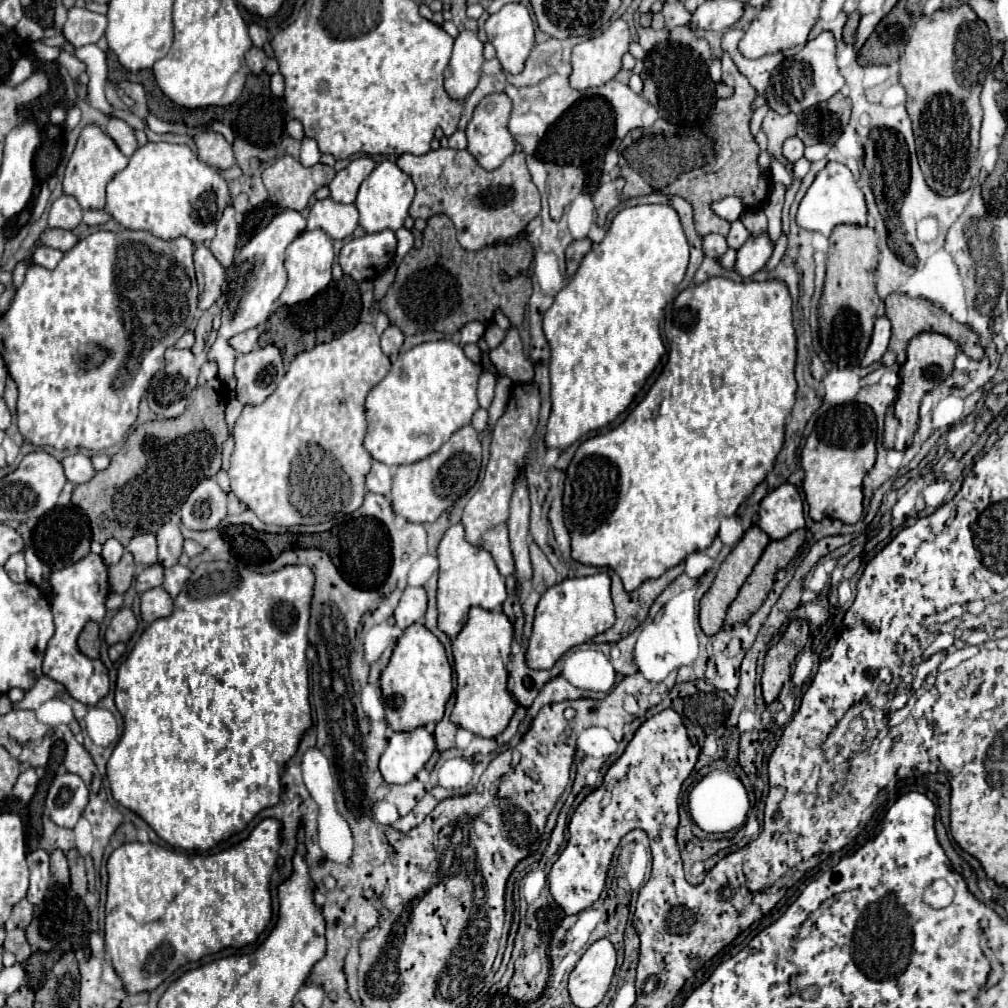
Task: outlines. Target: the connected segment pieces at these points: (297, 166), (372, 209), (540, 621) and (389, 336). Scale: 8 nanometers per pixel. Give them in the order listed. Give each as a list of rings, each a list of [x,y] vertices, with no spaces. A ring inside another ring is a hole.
[[[285,155],[263,171],[263,183],[275,205],[303,211],[309,197],[335,177],[335,169],[323,163],[303,167],[295,157]]]
[[[381,161],[371,175],[361,183],[359,195],[355,201],[355,207],[359,211],[359,225],[367,233],[377,233],[377,231],[397,231],[403,227],[403,221],[407,217],[409,205],[415,195],[415,185],[407,173],[403,173],[395,163],[391,161]]]
[[[601,571],[589,577],[565,579],[549,587],[535,611],[533,635],[527,649],[527,665],[531,669],[551,669],[563,653],[571,647],[581,645],[595,635],[607,631],[615,623],[615,611],[611,603],[611,577]]]
[[[389,325],[385,329],[385,333],[381,335],[381,349],[385,355],[397,355],[399,349],[403,345],[403,333],[399,331],[399,327]]]

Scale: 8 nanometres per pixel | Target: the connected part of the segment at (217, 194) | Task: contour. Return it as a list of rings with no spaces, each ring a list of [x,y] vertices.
[[[147,143],[129,157],[129,165],[107,185],[105,211],[127,229],[149,231],[159,239],[187,237],[193,243],[203,243],[213,239],[215,225],[227,205],[227,181],[217,169],[199,161],[189,145]]]

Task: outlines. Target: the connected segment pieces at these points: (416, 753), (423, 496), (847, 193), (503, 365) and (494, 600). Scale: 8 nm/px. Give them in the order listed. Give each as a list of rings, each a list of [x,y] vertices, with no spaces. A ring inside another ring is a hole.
[[[425,727],[411,733],[393,733],[381,755],[379,769],[387,783],[405,785],[425,767],[433,751],[435,739]]]
[[[467,425],[459,429],[439,451],[433,455],[411,463],[411,465],[399,465],[393,477],[393,509],[397,515],[405,517],[411,523],[427,523],[439,519],[439,515],[449,509],[461,497],[475,485],[477,475],[481,469],[481,441],[479,433]]]
[[[827,163],[827,167],[817,175],[817,179],[813,181],[813,185],[809,187],[807,195],[803,197],[803,201],[799,205],[797,225],[807,229],[807,231],[817,231],[817,233],[829,237],[831,231],[841,223],[845,223],[845,225],[867,225],[865,195],[845,165]]]
[[[511,327],[507,331],[503,343],[497,349],[493,349],[489,353],[489,357],[491,357],[493,365],[497,367],[497,371],[501,375],[511,377],[513,383],[523,385],[523,383],[531,383],[533,381],[533,365],[523,355],[519,331],[515,327]]]
[[[461,523],[447,529],[439,543],[437,555],[439,555],[439,591],[437,591],[439,629],[449,637],[455,637],[467,623],[471,607],[495,611],[503,605],[503,601],[507,599],[505,579],[499,575],[489,551],[479,549],[465,541]]]

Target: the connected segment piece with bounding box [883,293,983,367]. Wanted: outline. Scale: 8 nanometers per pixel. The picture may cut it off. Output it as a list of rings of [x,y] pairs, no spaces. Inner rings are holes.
[[[891,293],[887,299],[885,299],[885,307],[887,307],[887,317],[891,319],[891,325],[893,325],[893,335],[891,335],[891,343],[889,343],[889,349],[887,353],[883,355],[883,365],[893,365],[893,363],[899,363],[903,361],[903,353],[907,349],[907,343],[923,333],[923,331],[935,331],[935,333],[941,333],[941,335],[947,335],[949,339],[953,341],[959,341],[963,353],[975,361],[981,361],[983,359],[983,347],[979,343],[979,337],[977,333],[969,327],[969,325],[961,325],[957,323],[949,313],[941,311],[939,307],[933,307],[929,301],[925,299],[913,299],[905,293]]]

